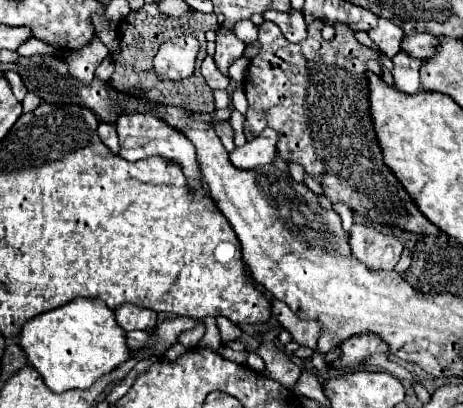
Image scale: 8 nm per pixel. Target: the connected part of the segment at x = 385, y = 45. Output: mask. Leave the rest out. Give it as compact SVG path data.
M380 19L378 27L374 27L372 31L368 31L368 35L378 45L380 53L388 55L390 59L400 51L400 39L404 37L404 33L400 31L400 27L396 27L388 19Z

